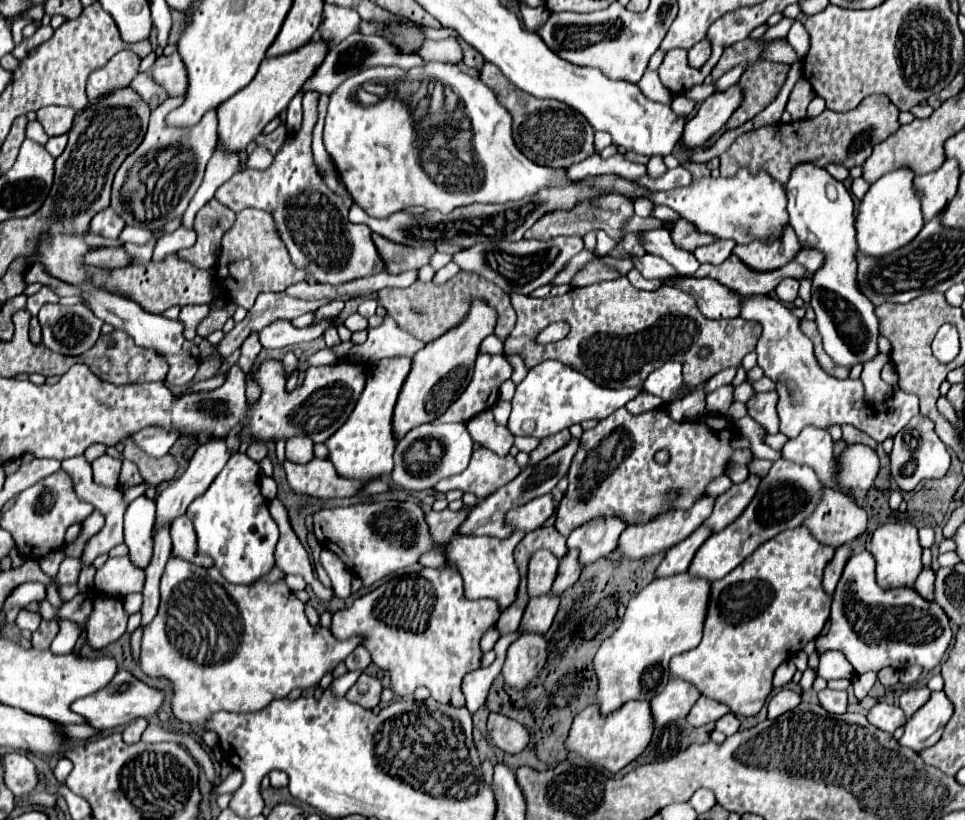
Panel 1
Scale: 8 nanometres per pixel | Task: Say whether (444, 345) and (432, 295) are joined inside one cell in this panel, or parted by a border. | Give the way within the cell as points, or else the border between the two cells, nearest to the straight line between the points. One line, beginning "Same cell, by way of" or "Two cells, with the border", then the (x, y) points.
Two cells, with the border (426, 343), (436, 340), (447, 330), (451, 330), (453, 326), (460, 324), (463, 318), (467, 316), (471, 300), (475, 298), (483, 299), (491, 306)

